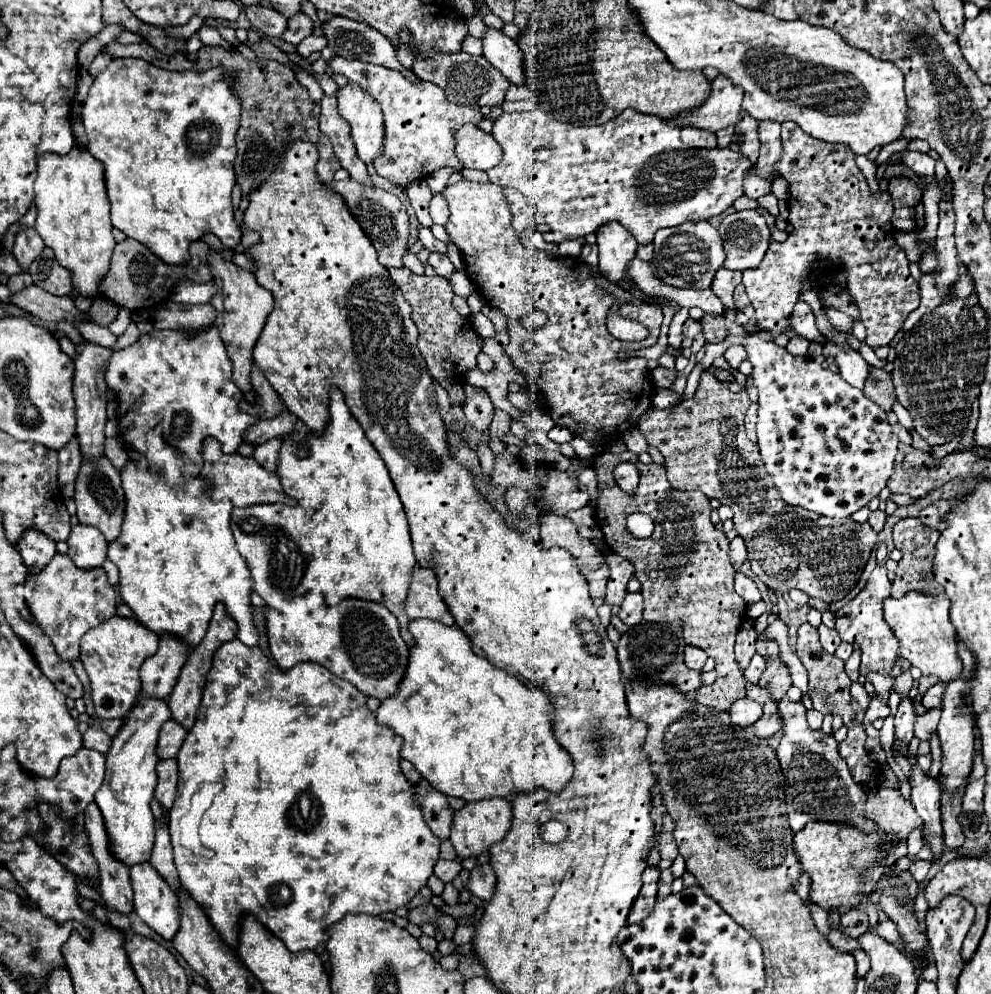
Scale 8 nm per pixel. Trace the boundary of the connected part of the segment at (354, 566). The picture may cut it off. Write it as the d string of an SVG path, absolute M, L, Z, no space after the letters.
M331 389L329 413L331 421L325 433L319 437L309 435L307 439L309 457L299 459L295 443L283 443L277 471L285 493L293 499L299 499L299 507L311 507L311 511L319 511L319 515L323 515L323 523L327 523L327 537L315 539L315 589L311 591L323 595L329 607L337 607L343 599L367 599L381 603L383 597L387 597L393 603L403 603L407 599L417 559L413 555L409 523L401 499L395 491L383 459L349 413L339 389Z

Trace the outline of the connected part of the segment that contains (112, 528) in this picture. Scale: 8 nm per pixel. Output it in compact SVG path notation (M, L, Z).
M107 457L99 459L99 463L87 463L83 461L79 479L75 485L75 505L77 505L77 517L81 525L91 525L97 527L107 543L115 541L121 533L121 523L125 517L125 493L121 487L121 477L117 469L109 463Z

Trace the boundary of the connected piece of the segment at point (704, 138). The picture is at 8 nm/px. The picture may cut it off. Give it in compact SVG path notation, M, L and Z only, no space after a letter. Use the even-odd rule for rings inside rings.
M683 127L681 129L681 141L687 147L695 147L695 149L713 149L717 147L717 137L709 131L699 131L693 127Z

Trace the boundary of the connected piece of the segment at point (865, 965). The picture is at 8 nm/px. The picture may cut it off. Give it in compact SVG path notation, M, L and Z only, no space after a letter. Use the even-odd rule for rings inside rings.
M861 949L853 951L853 955L855 955L856 961L856 977L857 978L864 977L870 970L869 956L864 951L861 951Z

